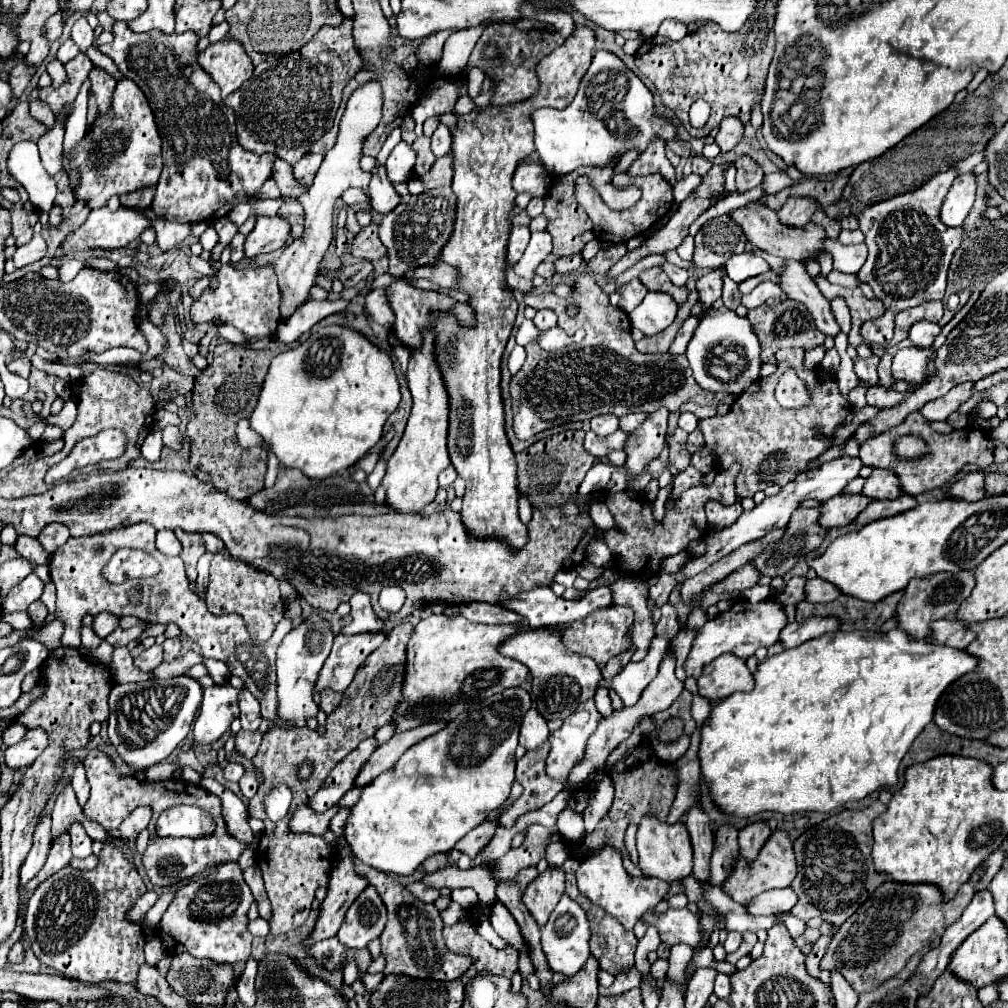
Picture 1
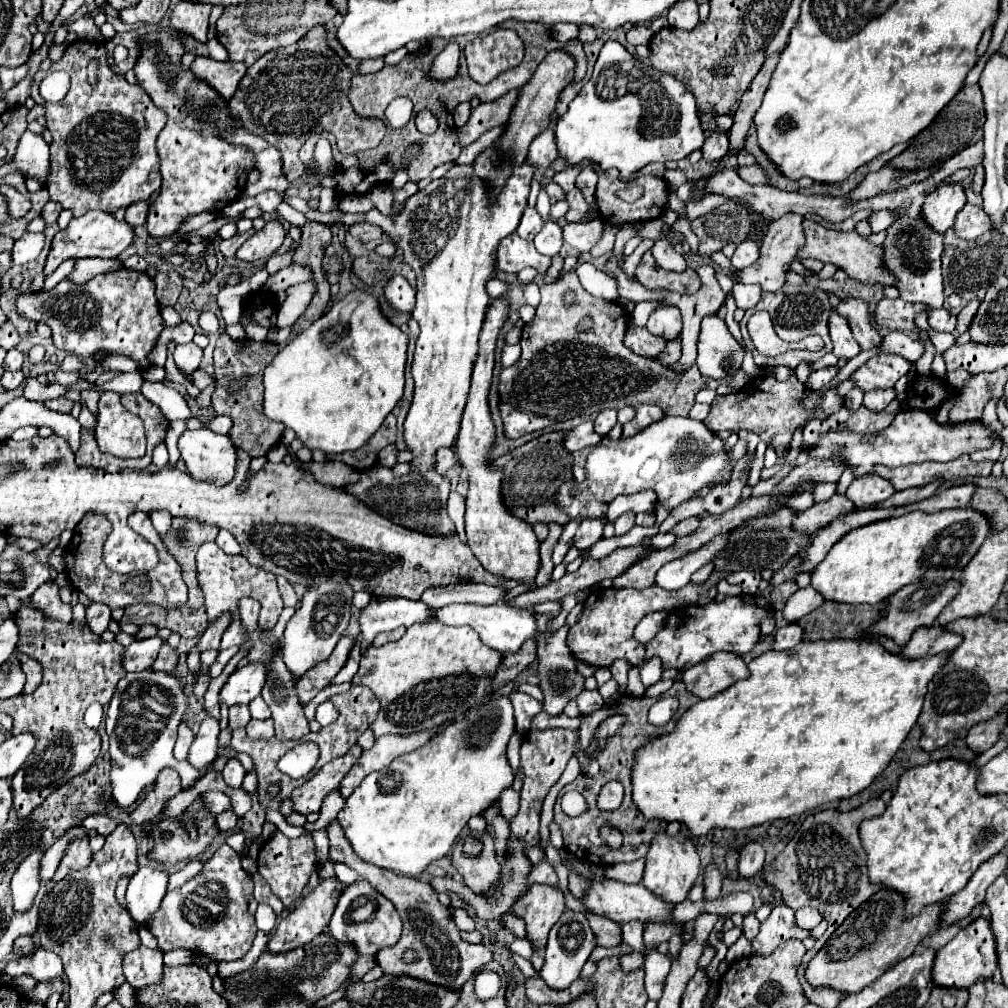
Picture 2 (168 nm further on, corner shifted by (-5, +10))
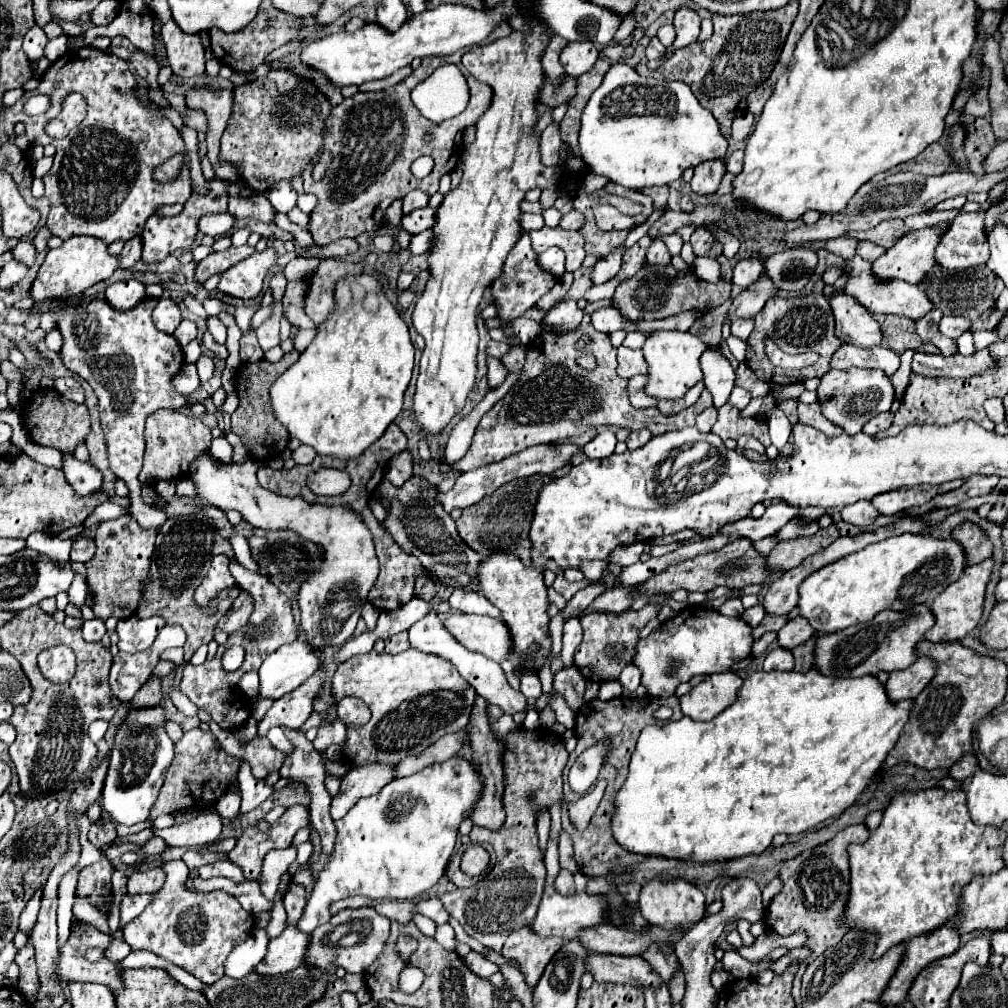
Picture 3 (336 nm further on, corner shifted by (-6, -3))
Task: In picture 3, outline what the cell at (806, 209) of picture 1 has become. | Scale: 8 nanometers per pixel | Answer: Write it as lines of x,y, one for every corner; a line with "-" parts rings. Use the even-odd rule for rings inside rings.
761,273
755,283
751,283
733,299
733,305
729,309
731,321
735,321
737,317
755,317
763,309
763,305
779,291
781,289
771,281
771,277
767,277
767,273

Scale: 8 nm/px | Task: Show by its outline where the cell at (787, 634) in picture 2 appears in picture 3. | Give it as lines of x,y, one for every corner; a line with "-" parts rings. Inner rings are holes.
783,647
773,649
771,653
767,653
763,669
765,671
773,671
773,669
777,669
777,671
791,671
793,669
793,653
783,649

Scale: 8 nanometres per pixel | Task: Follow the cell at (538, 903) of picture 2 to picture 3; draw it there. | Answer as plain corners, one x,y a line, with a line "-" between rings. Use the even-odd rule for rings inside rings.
521,927
517,931
511,931
507,937
501,955
511,957
521,965
521,971
525,973
527,985
535,987
539,977
543,975
547,963
551,957
559,951
563,945
563,939
559,937
539,937
531,927

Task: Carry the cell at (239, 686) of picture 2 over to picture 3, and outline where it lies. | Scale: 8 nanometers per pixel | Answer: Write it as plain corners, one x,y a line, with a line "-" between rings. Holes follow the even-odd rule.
297,639
279,647
271,653
259,669
259,693
253,697
253,705
259,699
279,699
285,693
297,689
305,679
309,679
321,667
321,659
313,655
305,641

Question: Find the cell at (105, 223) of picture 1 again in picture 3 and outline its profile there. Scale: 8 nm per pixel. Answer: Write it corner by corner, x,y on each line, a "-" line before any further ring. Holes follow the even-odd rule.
75,235
69,237
59,249
49,249
45,263
41,265
37,279
31,287
31,297
35,301
43,301
47,297
71,297
77,293
83,293
87,287
109,279
121,265
119,255
111,255
107,251
107,243
101,239
95,239
91,235

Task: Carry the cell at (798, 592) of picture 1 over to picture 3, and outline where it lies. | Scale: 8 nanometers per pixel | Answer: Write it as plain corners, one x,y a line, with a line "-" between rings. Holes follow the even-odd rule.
769,613
769,615
765,615
765,619
759,623
759,627
753,629
753,637
759,639
759,637
761,637
763,633
767,633
767,631
779,631
785,623
787,623
787,615
773,615
773,613

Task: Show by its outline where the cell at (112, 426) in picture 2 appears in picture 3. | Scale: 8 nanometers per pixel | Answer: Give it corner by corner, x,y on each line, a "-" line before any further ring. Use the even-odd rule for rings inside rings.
93,297
77,307
69,305
55,309
55,323
63,335
63,347
59,351
61,361
95,389
111,471
127,483
131,515
145,529
159,529
167,521
165,513
151,509
141,499
137,475
143,467
145,417
161,407
179,409
187,403
187,397
179,395
171,385
173,375
183,365
183,353
173,335
163,333
153,325
151,311
155,305
157,299
147,297
135,307
119,311
105,299

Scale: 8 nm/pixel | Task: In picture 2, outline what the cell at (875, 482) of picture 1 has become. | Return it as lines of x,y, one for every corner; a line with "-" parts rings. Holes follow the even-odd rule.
868,476
868,478
858,478
854,480
848,490
846,490
846,498
850,502
854,502
854,506
868,506
868,504
878,504
888,500
894,494
894,488
888,480
880,478
880,476

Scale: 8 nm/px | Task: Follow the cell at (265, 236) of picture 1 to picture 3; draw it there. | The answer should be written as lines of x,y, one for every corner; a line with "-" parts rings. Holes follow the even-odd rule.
267,247
261,253
255,251
251,257
243,259
235,267
227,269
221,275
217,289
223,293
229,293
229,295
235,295
235,297
243,297
243,299
257,297
261,293
265,275
271,271
271,267
275,263
277,263
275,247

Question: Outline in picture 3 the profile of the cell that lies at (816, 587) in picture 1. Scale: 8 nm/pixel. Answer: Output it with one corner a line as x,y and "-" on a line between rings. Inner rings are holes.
797,615
795,619
787,621
787,625
777,633
777,641
781,643
781,647
793,649
793,647
805,643
813,633
815,633
815,629
807,623
807,619
801,617
801,615

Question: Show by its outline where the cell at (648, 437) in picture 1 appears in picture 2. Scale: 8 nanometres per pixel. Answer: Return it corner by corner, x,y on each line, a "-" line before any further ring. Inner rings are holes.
654,404
638,406
636,408
636,416
628,424
624,424
624,434
622,436
630,438
630,436
638,434
640,430
644,430
646,426
650,426
652,422
658,422
662,418
664,418
664,412
658,406
654,406

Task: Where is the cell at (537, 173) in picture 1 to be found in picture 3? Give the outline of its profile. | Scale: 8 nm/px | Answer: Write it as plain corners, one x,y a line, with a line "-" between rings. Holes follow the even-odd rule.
551,123
539,137
539,153
541,153
541,163
543,165
557,165
559,159
559,147
561,147
561,139
559,139
559,127
555,123

